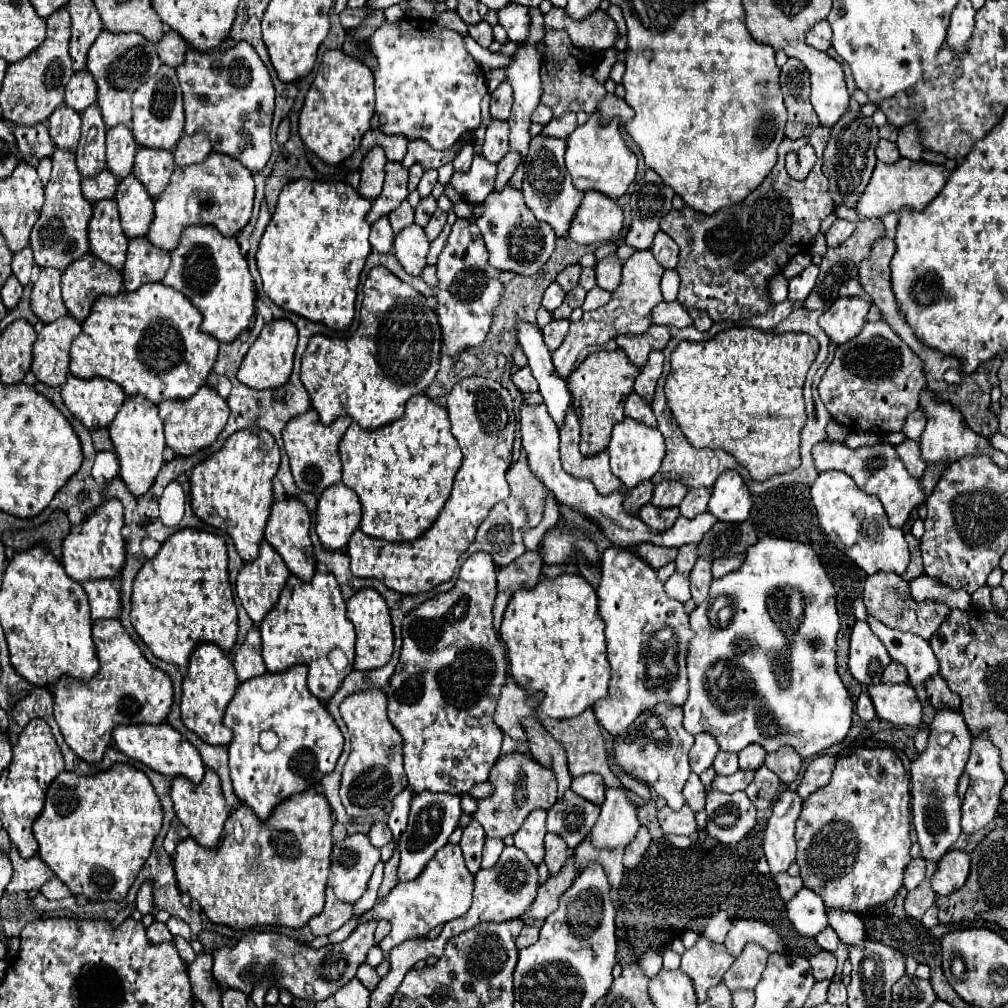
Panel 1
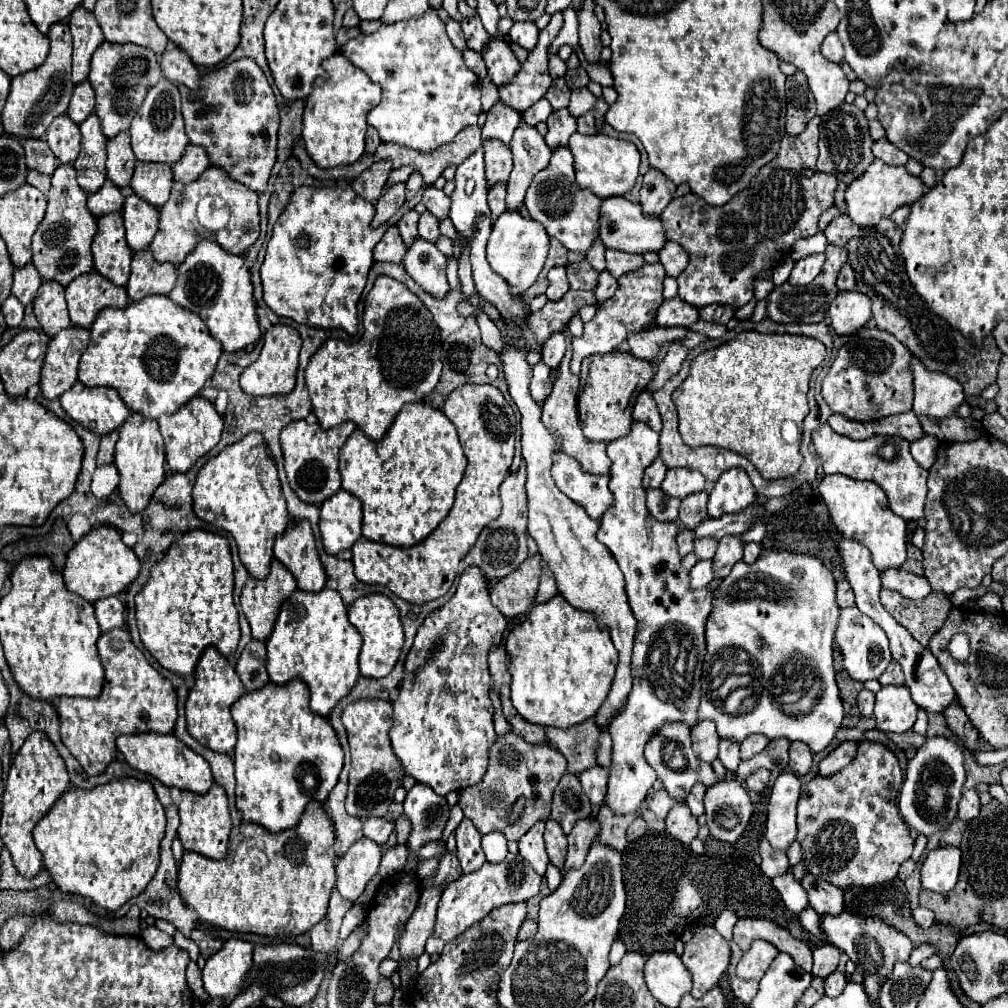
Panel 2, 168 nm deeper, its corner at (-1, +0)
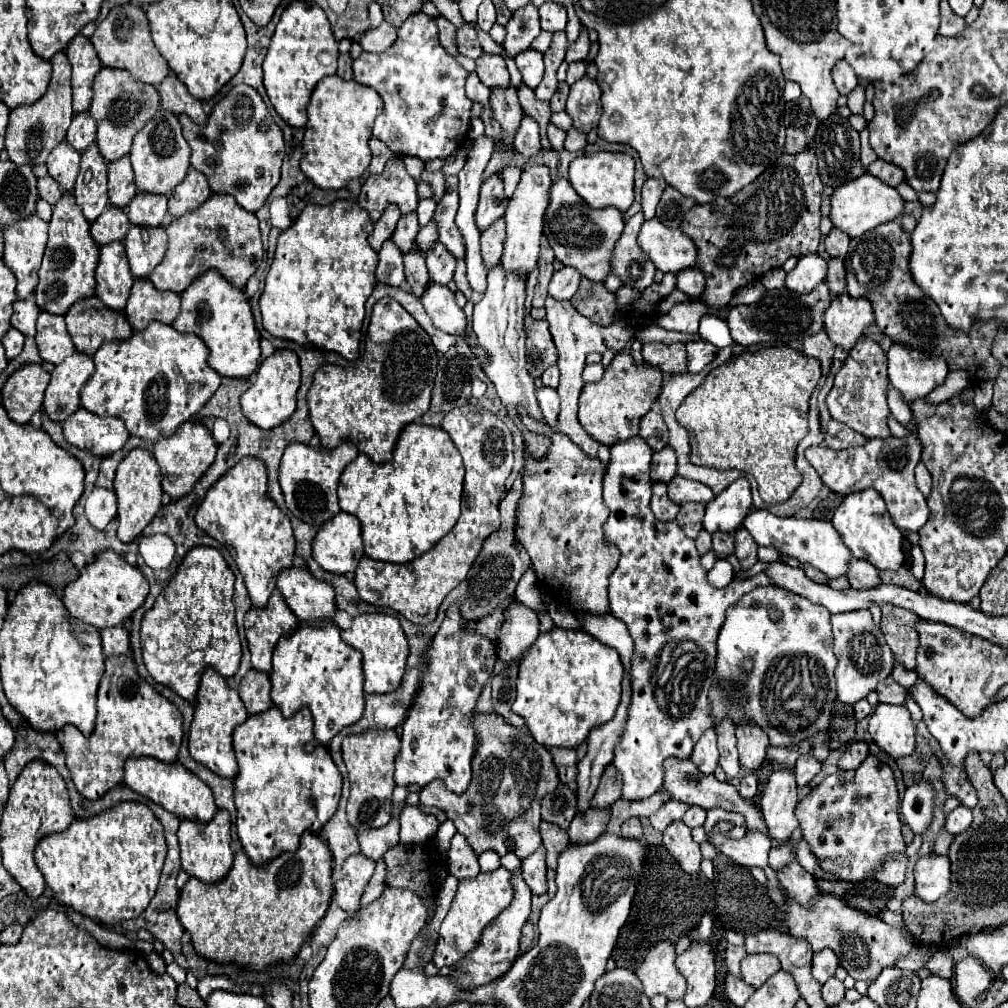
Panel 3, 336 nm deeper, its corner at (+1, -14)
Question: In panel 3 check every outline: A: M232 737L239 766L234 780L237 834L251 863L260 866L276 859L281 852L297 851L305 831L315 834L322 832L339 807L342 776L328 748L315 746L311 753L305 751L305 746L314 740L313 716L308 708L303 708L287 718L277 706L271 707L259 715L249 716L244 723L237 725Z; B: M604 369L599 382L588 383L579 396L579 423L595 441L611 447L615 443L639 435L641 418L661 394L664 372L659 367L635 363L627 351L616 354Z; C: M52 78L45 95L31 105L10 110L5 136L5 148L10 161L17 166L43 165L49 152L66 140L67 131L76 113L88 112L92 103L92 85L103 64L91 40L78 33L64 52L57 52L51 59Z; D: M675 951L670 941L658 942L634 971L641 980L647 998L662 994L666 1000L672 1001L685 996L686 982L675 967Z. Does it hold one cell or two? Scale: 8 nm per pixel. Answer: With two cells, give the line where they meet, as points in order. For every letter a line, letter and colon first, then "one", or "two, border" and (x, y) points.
A: one
B: one
C: two, border (64, 52), (71, 68), (71, 107), (74, 113)
D: one

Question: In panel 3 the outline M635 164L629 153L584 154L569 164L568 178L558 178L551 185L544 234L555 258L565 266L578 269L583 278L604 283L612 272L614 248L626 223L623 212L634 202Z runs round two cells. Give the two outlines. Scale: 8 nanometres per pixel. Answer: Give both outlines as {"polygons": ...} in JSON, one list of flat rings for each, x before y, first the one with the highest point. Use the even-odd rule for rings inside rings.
{"polygons":[[[597,152,584,154,573,159,568,166,568,181,580,199,592,209,616,207,621,212,627,211,634,202,635,161,629,153]],[[558,178,549,190,550,202,544,219,544,234,548,238,555,258,565,266,573,267,583,278,604,283,612,272,612,258,621,238,625,219,616,207,592,209,581,200,568,178]]]}

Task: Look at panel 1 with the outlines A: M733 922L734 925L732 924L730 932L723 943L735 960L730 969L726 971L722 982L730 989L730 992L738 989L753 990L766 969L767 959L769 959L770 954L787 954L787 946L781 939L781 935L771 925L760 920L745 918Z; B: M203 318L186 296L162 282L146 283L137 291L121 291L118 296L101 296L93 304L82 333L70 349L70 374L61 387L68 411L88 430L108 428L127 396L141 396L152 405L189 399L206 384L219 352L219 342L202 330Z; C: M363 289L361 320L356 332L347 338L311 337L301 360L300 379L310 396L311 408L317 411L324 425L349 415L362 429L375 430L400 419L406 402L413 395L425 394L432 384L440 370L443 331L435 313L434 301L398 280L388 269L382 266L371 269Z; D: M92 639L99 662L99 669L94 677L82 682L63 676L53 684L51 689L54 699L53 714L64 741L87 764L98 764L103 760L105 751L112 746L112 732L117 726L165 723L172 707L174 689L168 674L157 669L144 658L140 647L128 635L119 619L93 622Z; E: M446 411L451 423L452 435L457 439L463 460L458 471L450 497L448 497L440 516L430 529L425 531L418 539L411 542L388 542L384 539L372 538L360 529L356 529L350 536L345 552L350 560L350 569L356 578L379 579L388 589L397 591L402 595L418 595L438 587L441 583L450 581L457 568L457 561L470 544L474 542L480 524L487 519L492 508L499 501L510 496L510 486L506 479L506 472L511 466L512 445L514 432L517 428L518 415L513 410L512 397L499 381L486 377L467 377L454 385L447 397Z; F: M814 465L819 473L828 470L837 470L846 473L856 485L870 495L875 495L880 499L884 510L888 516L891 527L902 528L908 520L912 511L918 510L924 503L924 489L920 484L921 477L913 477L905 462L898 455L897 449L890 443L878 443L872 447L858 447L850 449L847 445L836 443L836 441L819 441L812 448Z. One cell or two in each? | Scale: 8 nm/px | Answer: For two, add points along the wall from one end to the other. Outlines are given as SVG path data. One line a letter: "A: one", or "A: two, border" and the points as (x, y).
A: two, border (771, 953), (758, 942), (751, 941), (743, 947), (735, 958)
B: two, border (70, 374), (81, 378), (94, 378), (97, 376), (112, 380), (122, 389), (126, 396)
C: one
D: one
E: one
F: one

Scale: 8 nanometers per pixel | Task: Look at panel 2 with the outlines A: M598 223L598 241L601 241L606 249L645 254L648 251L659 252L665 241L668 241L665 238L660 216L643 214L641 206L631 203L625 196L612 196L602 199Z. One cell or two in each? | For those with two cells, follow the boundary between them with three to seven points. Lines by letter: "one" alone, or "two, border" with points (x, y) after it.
A: one

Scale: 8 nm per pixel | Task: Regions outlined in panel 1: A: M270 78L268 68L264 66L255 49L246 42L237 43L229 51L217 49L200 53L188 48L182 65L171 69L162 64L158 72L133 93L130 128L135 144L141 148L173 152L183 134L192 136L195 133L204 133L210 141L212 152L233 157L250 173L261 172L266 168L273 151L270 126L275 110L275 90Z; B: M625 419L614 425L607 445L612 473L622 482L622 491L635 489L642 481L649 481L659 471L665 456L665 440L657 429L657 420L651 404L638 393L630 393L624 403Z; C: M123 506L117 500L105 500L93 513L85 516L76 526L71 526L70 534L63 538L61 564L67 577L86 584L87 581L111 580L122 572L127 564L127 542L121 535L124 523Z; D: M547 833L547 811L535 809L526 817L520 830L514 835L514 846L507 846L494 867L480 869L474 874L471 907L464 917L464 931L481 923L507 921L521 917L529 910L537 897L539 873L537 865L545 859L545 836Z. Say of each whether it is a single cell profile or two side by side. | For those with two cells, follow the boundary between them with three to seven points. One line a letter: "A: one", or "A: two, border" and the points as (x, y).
A: two, border (175, 69), (182, 96), (184, 112), (183, 133)
B: two, border (625, 417), (633, 418), (656, 428)
C: one
D: two, border (514, 846), (517, 846), (536, 865)

